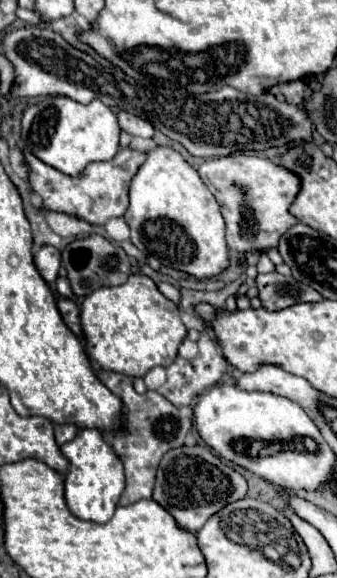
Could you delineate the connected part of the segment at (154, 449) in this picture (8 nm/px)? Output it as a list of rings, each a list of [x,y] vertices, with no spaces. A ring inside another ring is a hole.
[[[99,369],[97,377],[113,395],[117,395],[123,401],[123,409],[121,409],[123,425],[119,429],[107,431],[107,439],[111,447],[115,449],[115,453],[119,455],[119,459],[123,461],[125,475],[127,475],[127,487],[121,495],[121,505],[131,505],[139,499],[149,499],[155,487],[155,471],[157,471],[161,457],[167,451],[181,447],[185,443],[185,437],[193,427],[191,419],[189,415],[185,415],[183,409],[175,407],[157,391],[137,393],[133,389],[133,379],[127,375]]]

